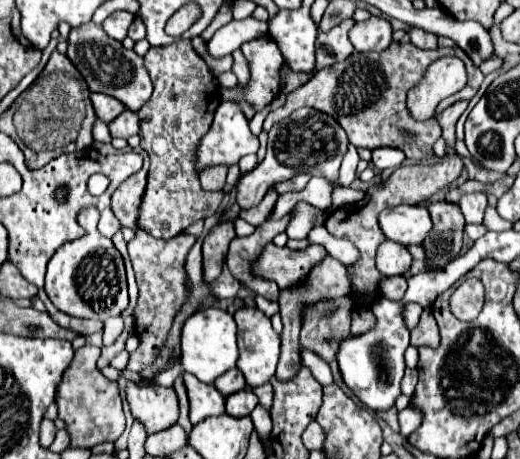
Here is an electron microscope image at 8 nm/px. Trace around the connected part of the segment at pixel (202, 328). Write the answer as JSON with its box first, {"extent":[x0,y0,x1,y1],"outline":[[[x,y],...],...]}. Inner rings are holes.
{"extent":[120,307,239,385],"outline":[[[217,307],[199,309],[183,325],[183,333],[181,333],[181,355],[179,355],[179,363],[173,369],[165,371],[161,377],[155,377],[150,380],[143,378],[139,373],[132,372],[127,368],[122,369],[120,375],[137,383],[155,383],[155,385],[163,383],[163,385],[171,385],[177,379],[177,375],[191,373],[191,375],[195,375],[203,383],[213,383],[227,369],[235,367],[235,363],[239,359],[235,335],[237,335],[237,327],[235,327],[233,317],[227,311],[217,309]]]}

